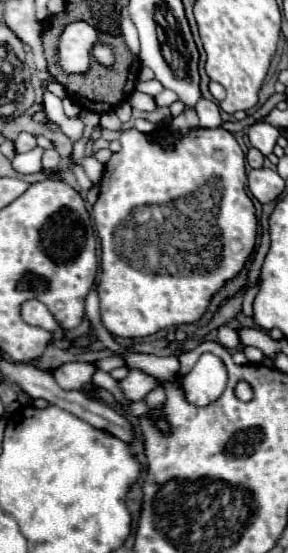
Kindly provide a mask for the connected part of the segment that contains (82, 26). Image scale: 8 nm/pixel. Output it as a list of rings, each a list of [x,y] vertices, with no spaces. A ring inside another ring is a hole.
[[[70,23],[58,43],[58,55],[60,55],[60,67],[66,73],[82,73],[88,71],[90,63],[90,51],[96,43],[96,29],[88,23]]]

